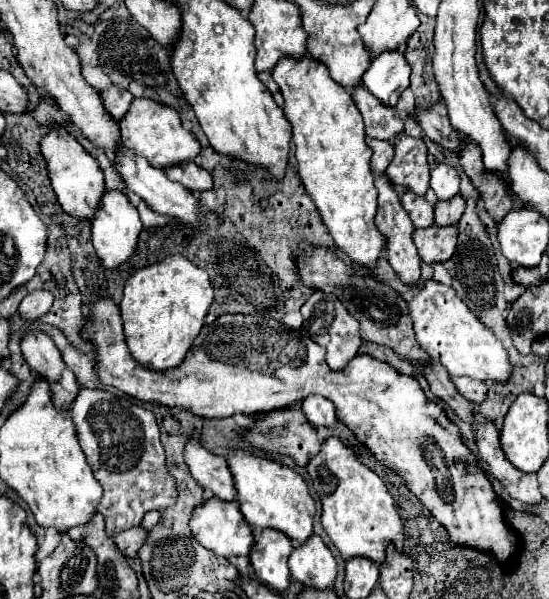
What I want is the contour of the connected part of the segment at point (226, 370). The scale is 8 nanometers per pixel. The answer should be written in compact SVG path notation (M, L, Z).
M100 297L92 305L80 335L82 339L90 341L96 349L96 373L104 385L112 385L140 401L182 407L194 411L200 417L268 413L274 409L286 409L308 395L322 395L330 399L336 405L338 421L342 421L356 435L356 439L372 451L372 455L380 463L404 477L408 489L418 497L418 501L440 521L440 525L446 527L450 541L464 547L478 547L480 551L490 551L490 555L494 555L494 559L498 559L498 563L502 563L504 567L514 565L514 559L518 557L518 535L514 535L514 531L506 527L502 501L492 489L488 473L480 467L474 453L462 443L460 429L448 419L446 411L424 395L414 377L400 375L388 363L376 361L368 355L356 355L342 371L332 371L326 363L324 347L314 343L306 333L292 331L284 323L278 325L278 321L270 317L222 315L214 323L202 327L184 363L174 369L152 371L138 365L128 353L122 335L120 307L112 301L112 297Z

